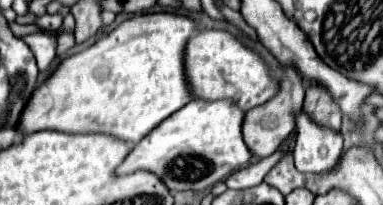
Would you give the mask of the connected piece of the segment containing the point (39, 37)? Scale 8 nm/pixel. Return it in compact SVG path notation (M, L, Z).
M29 34L29 36L23 36L23 40L27 42L27 46L33 50L35 58L37 58L37 66L39 66L39 72L47 72L51 62L55 60L55 48L57 48L57 38L55 36L49 36L49 34Z

